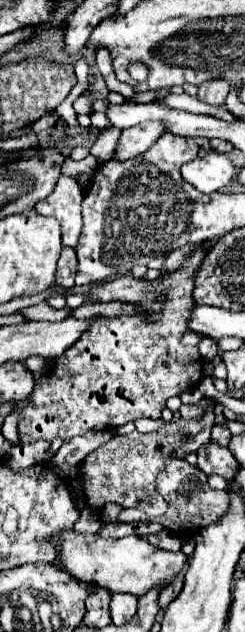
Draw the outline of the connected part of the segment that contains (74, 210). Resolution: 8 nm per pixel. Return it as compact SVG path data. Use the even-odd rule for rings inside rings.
M62 175L56 189L36 205L36 213L50 215L60 221L62 227L62 243L66 247L76 247L80 229L82 229L82 217L80 217L80 203L82 203L82 189L76 181L76 177Z

